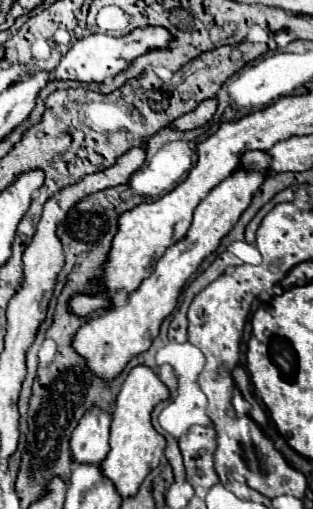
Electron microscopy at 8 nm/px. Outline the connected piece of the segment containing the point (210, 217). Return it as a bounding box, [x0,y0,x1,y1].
[71,169,265,381]

